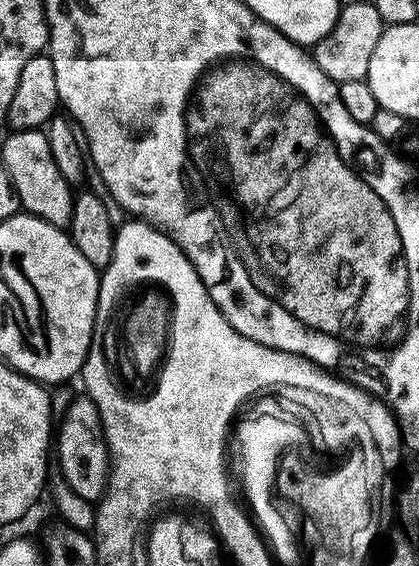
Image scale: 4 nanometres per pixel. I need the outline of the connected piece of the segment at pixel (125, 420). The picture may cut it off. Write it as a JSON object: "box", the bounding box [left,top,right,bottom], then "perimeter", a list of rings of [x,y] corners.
{"box":[94,221,325,550],"perimeter":[[[125,221],[124,225],[115,231],[114,256],[100,274],[96,328],[104,326],[104,317],[108,315],[108,305],[112,303],[112,298],[120,298],[120,293],[131,282],[140,282],[140,278],[160,278],[160,282],[168,282],[168,286],[172,286],[172,294],[176,294],[176,339],[170,344],[171,361],[168,370],[154,389],[148,392],[153,394],[122,396],[122,393],[118,392],[118,404],[112,410],[103,410],[100,414],[108,440],[110,475],[106,495],[95,507],[94,514],[110,514],[110,508],[116,498],[130,498],[124,512],[124,520],[120,524],[120,542],[124,542],[128,550],[128,538],[133,538],[137,543],[141,541],[146,530],[144,514],[148,514],[148,510],[152,510],[156,502],[164,502],[164,498],[173,496],[196,497],[214,511],[219,532],[242,536],[250,524],[249,515],[244,510],[232,507],[232,502],[228,502],[227,496],[222,492],[224,474],[222,468],[218,468],[220,441],[224,439],[224,422],[228,422],[232,406],[236,406],[236,402],[240,402],[240,398],[244,398],[244,394],[251,390],[274,388],[278,386],[277,382],[292,382],[296,390],[308,389],[309,392],[315,392],[325,386],[325,377],[316,376],[317,371],[306,365],[304,359],[282,353],[280,350],[270,350],[239,334],[228,323],[226,316],[222,316],[214,300],[210,300],[208,290],[202,284],[194,264],[184,255],[180,245],[152,222],[136,221],[138,222]]]}

